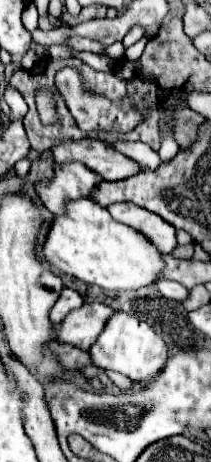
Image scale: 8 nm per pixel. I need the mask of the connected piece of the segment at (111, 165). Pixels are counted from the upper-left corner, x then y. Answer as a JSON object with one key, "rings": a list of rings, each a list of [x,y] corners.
{"rings":[[[78,139],[78,141],[62,141],[52,147],[52,155],[56,163],[64,161],[80,161],[94,173],[98,173],[104,181],[120,181],[134,173],[138,173],[138,163],[116,153],[102,141],[96,139]]]}

